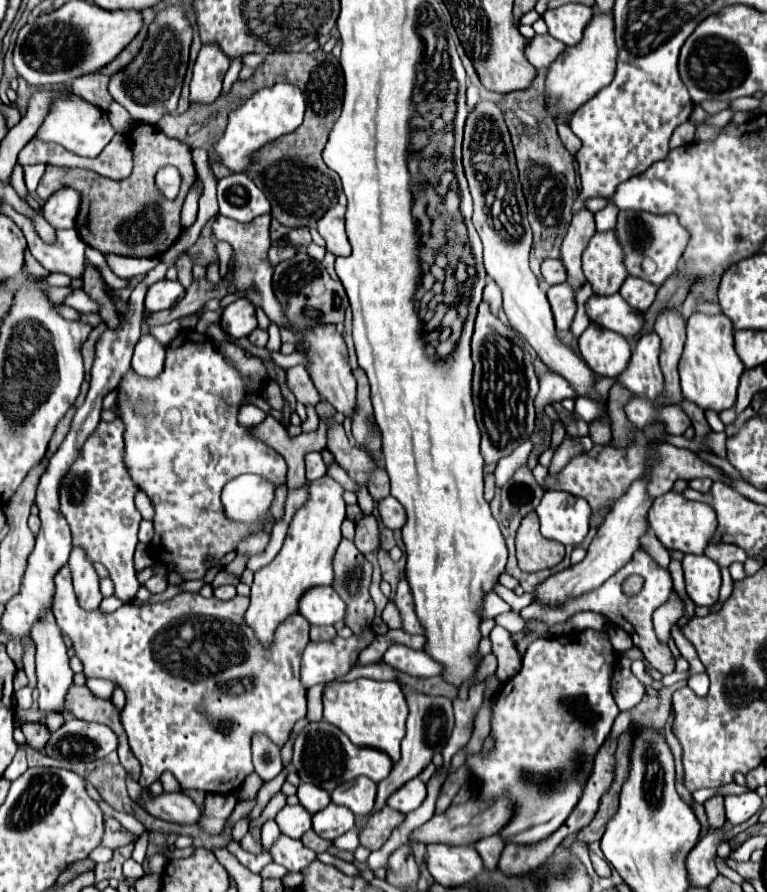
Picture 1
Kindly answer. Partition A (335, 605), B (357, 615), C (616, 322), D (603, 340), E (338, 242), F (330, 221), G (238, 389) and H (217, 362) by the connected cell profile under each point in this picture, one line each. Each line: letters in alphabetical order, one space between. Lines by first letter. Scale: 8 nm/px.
A
B
C
D
E F
G H

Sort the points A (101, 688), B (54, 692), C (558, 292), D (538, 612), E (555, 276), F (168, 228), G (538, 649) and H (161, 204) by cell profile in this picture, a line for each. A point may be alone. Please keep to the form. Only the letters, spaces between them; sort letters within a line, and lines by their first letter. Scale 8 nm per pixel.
A
B
C
D
E
F H
G

